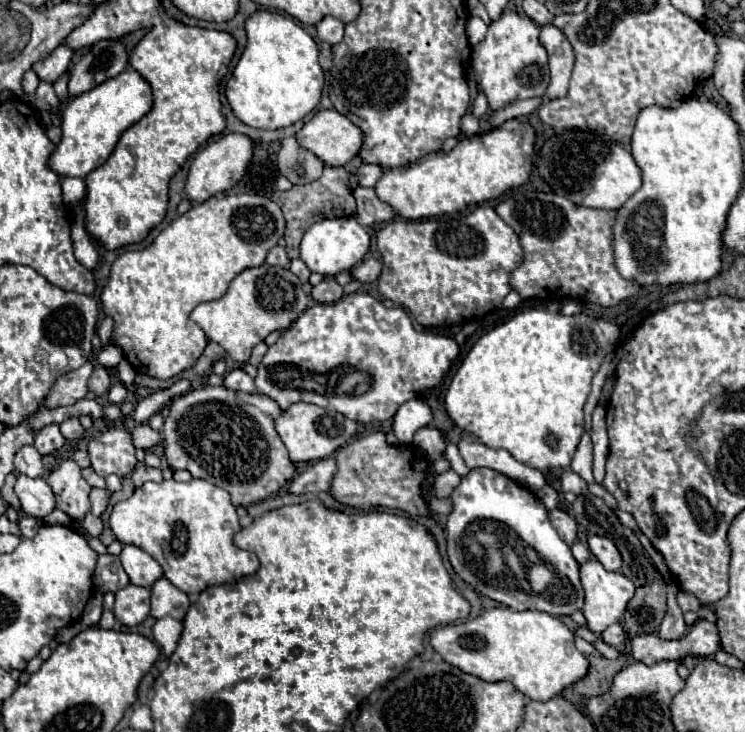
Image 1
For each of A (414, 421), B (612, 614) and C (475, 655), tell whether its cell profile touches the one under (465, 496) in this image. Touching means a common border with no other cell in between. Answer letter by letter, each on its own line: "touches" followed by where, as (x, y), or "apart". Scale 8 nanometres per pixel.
A: apart
B: touches (581, 587)
C: touches (549, 613)

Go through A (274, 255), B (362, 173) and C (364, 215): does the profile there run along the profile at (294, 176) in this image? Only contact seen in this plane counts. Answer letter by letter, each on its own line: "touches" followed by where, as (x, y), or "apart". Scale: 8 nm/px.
A: apart
B: apart
C: apart

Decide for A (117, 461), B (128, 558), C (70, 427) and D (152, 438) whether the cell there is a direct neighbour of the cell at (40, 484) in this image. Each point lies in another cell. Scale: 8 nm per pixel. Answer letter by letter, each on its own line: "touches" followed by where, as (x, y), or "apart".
A: apart
B: apart
C: apart
D: apart

